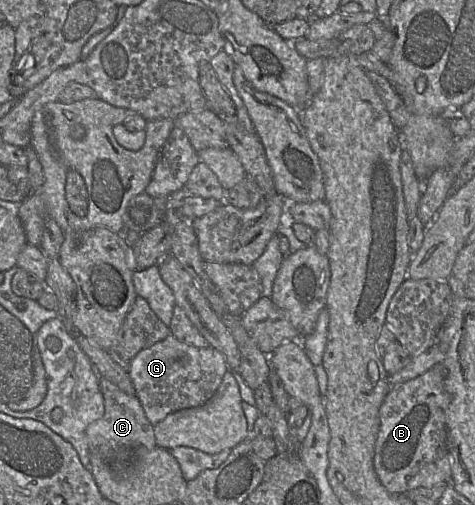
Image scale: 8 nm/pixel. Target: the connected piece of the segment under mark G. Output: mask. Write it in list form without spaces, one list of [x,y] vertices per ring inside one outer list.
[[[171,333],[165,339],[142,349],[126,366],[135,388],[135,396],[139,399],[145,415],[152,425],[156,425],[170,413],[205,404],[217,391],[224,374],[230,370],[224,355],[217,349],[211,346],[194,347],[178,340]]]

